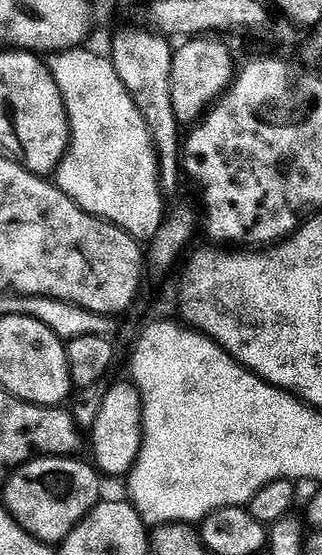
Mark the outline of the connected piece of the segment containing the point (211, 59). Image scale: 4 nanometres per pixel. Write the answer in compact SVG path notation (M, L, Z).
M193 36L175 47L170 68L170 92L177 123L195 123L228 89L234 77L234 65L232 54L224 42L227 41L214 36Z

